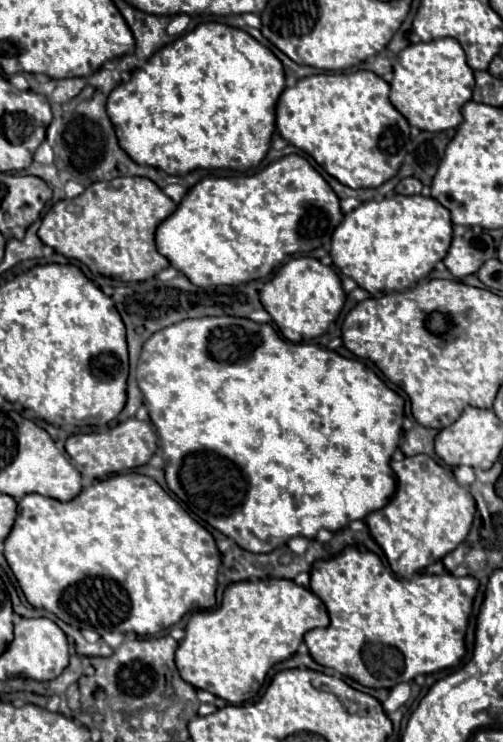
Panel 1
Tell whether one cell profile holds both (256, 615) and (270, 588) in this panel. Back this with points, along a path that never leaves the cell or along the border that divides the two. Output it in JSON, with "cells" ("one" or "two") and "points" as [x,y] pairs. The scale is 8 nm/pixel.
{"cells":"one","points":[[266,603]]}

